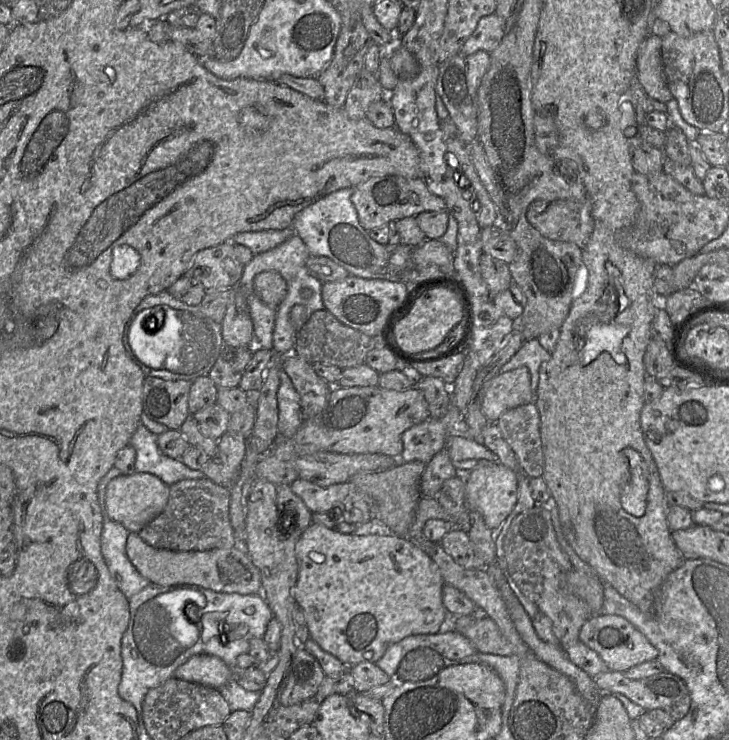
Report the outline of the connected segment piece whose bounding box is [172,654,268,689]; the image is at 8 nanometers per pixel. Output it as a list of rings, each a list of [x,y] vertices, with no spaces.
[[[198,654],[179,666],[172,678],[219,689],[236,677],[265,684],[268,675],[253,665],[245,670],[230,668],[220,658]]]

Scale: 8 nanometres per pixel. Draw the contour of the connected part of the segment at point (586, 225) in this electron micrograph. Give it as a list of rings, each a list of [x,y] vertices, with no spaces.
[[[587,194],[547,204],[549,213],[540,213],[540,202],[528,209],[528,222],[550,240],[574,243],[583,249],[593,231],[592,205]]]

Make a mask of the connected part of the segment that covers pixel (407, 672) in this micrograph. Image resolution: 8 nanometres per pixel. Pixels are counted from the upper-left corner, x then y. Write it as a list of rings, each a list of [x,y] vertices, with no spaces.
[[[418,647],[409,651],[401,660],[397,677],[392,678],[397,681],[422,681],[435,676],[440,672],[449,662],[436,650],[429,647]]]

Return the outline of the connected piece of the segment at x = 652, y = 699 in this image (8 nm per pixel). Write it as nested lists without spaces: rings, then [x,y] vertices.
[[[608,670],[597,677],[596,684],[604,693],[621,693],[645,711],[661,709],[667,712],[675,721],[686,716],[690,708],[690,694],[685,682],[674,674],[662,672],[644,679],[627,678],[623,672]]]

